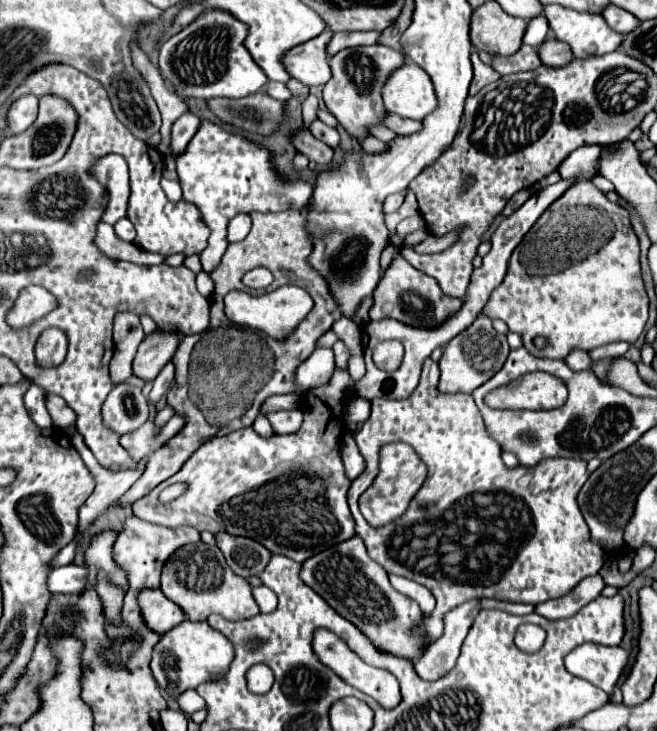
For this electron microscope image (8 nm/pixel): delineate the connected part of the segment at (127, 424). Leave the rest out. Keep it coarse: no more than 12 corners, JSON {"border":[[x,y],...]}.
{"border":[[119,383],[103,403],[103,421],[119,435],[139,429],[149,403]]}

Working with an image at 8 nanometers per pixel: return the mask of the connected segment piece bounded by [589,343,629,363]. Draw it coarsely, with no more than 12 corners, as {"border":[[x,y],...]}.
{"border":[[627,343],[597,347],[589,357],[597,363],[601,359],[625,355]]}

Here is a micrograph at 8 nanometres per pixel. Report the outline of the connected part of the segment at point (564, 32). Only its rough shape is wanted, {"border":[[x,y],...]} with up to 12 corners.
{"border":[[545,5],[551,33],[573,57],[615,51],[623,35],[599,15]]}

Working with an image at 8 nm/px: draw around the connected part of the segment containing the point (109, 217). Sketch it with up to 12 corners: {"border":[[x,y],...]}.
{"border":[[119,155],[95,159],[89,173],[109,193],[101,221],[125,217],[129,173]]}

